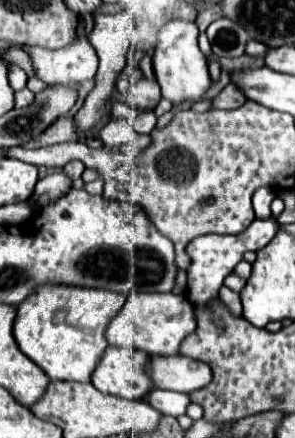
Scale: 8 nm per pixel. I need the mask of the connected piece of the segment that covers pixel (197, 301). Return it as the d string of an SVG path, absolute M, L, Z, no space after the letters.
M271 217L271 219L255 219L247 231L237 233L237 235L201 235L201 237L195 237L187 245L187 255L191 259L191 265L187 269L187 289L189 289L187 299L195 307L207 307L215 299L219 299L219 289L223 285L223 279L235 269L235 265L239 261L243 261L243 255L247 251L263 249L269 243L269 239L275 237L277 229L279 229L279 225Z

